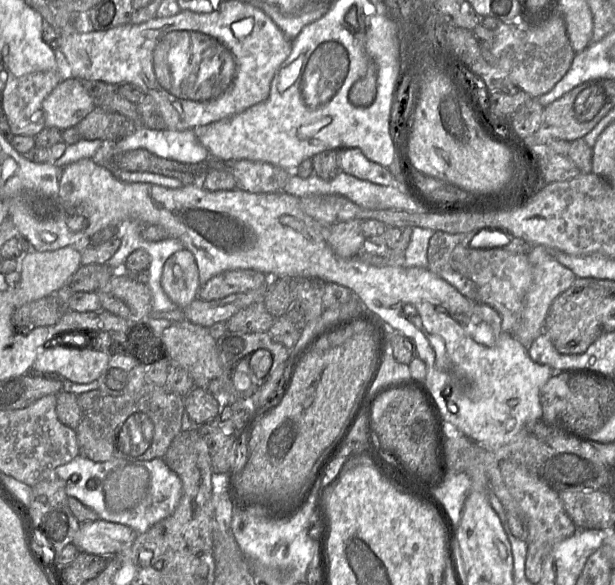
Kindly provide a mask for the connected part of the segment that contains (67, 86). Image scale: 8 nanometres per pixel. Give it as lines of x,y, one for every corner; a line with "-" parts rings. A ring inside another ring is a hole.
77,78
62,79
42,102
45,126
61,131
79,124
94,108
95,99

